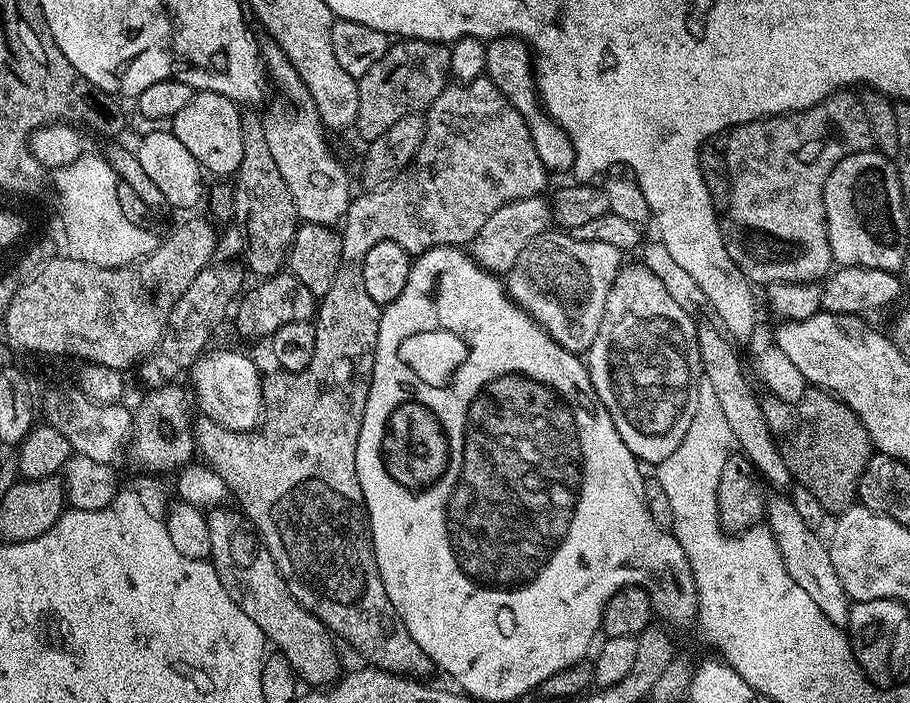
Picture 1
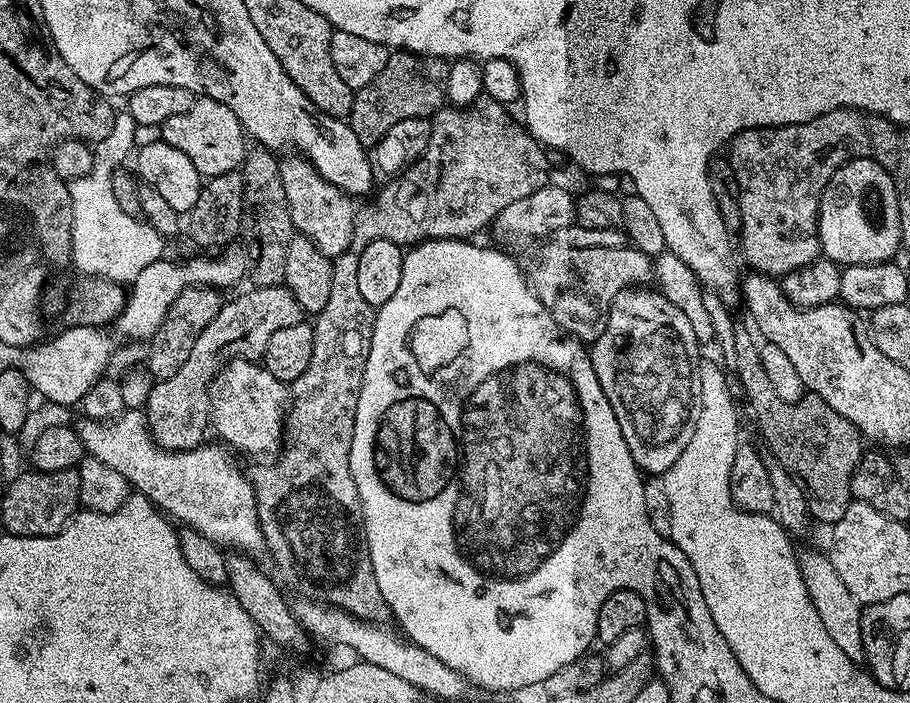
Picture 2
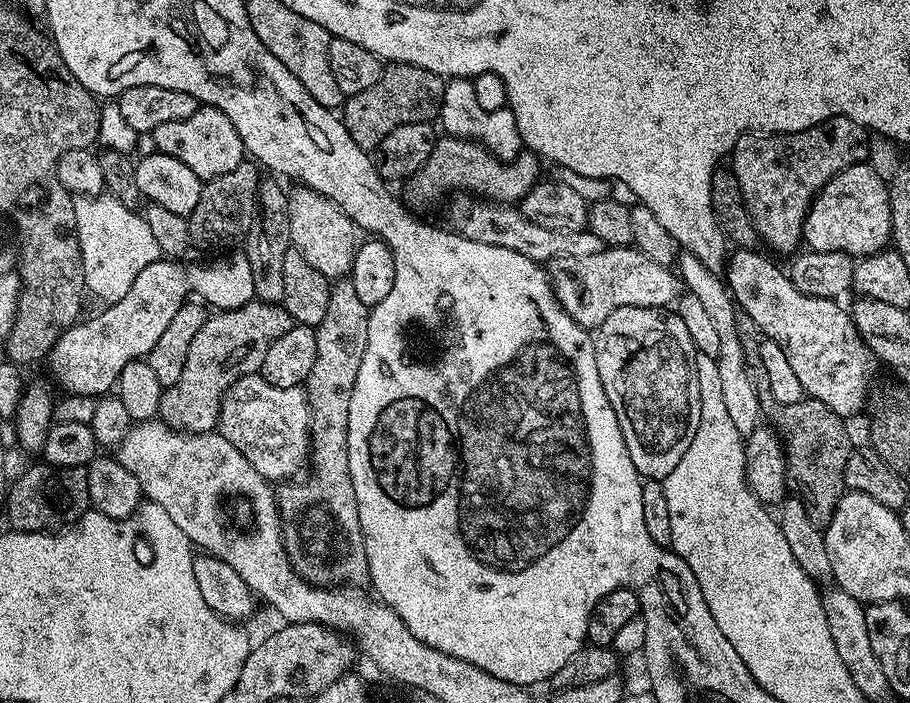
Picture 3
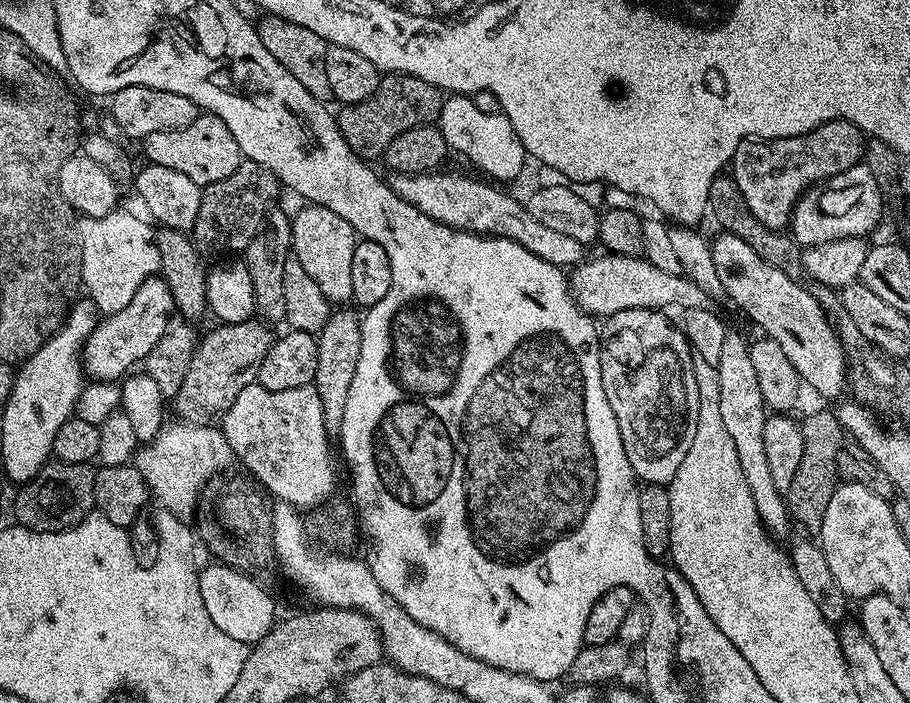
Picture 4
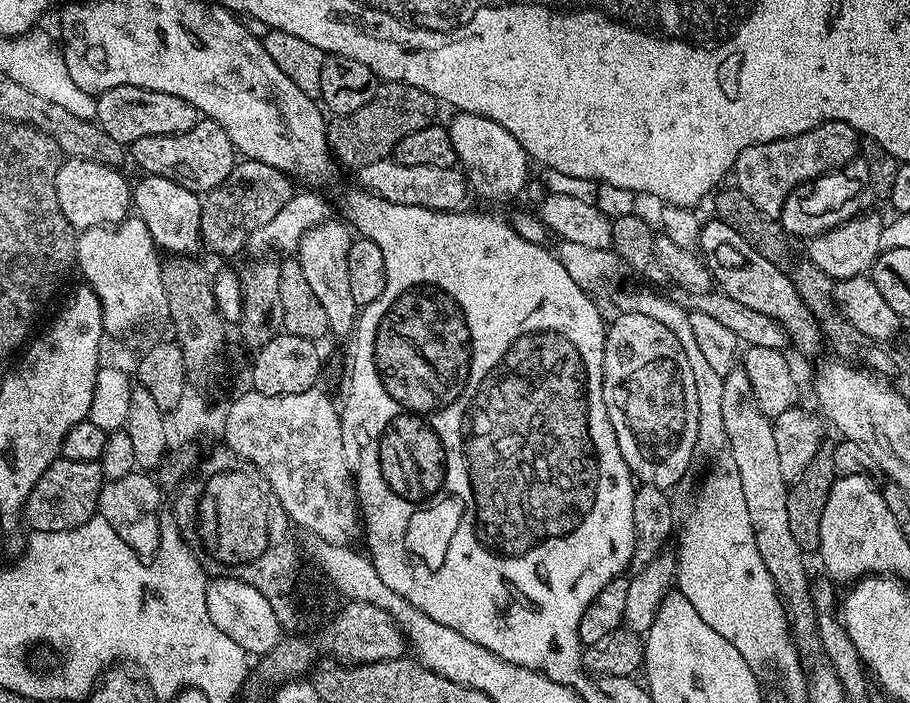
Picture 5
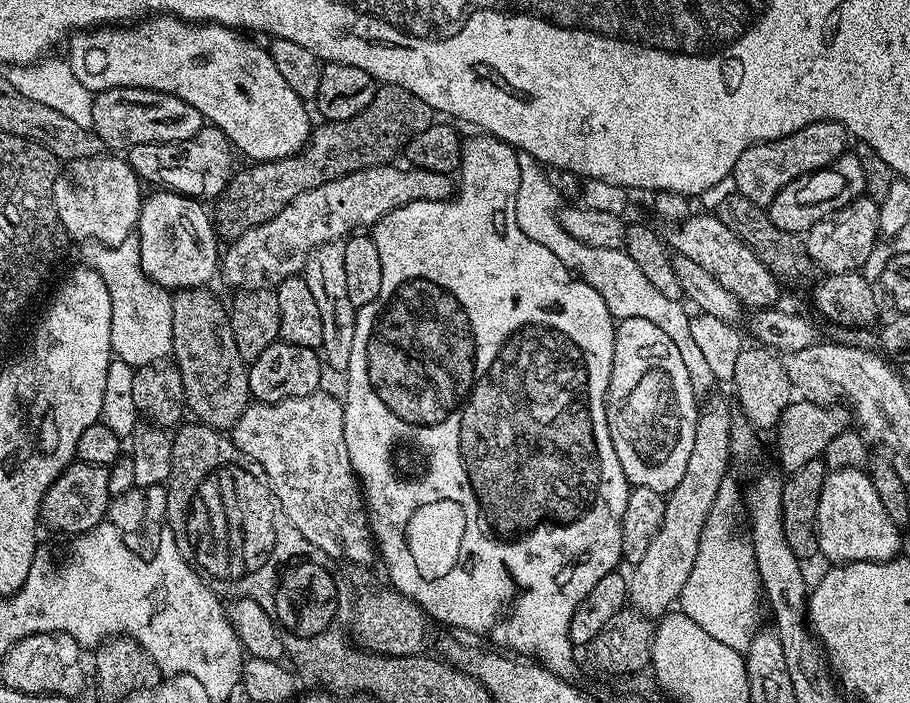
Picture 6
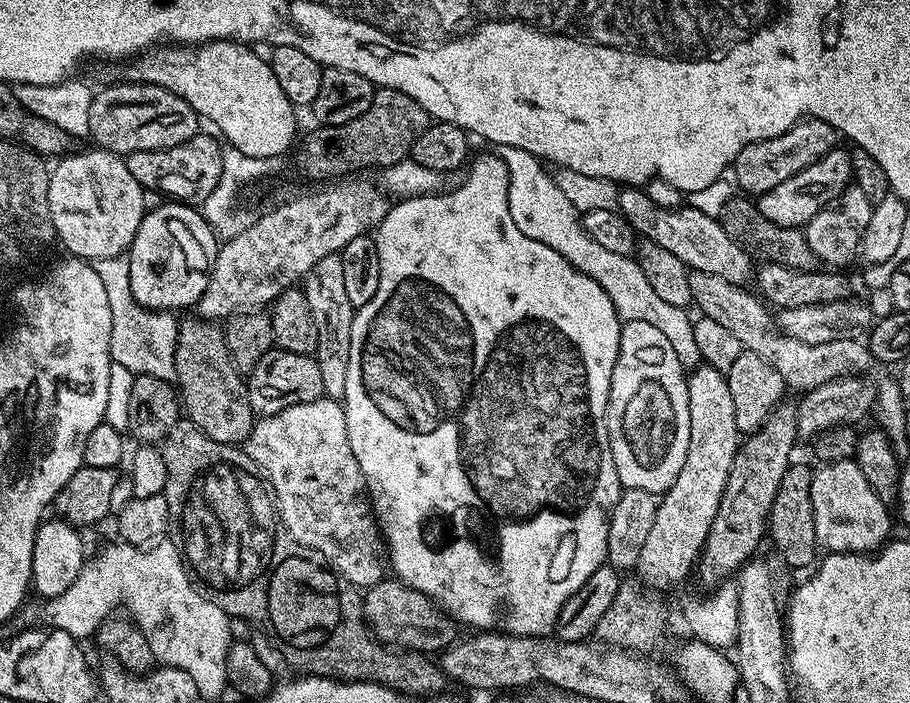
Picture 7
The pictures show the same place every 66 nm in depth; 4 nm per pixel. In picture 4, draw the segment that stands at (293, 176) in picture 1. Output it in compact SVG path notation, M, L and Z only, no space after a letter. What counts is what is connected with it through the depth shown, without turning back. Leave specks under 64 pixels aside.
M304 206L290 220L292 226L292 256L306 269L306 274L318 282L322 294L334 306L344 306L352 300L350 266L354 259L357 234L346 218L334 214L334 210L319 206Z

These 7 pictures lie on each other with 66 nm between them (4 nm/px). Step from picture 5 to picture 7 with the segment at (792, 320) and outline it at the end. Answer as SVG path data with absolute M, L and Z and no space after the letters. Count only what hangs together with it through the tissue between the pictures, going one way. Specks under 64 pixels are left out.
M624 186L619 189L617 209L624 221L632 227L637 237L658 242L670 254L682 258L682 262L694 272L714 274L726 278L726 282L747 285L754 276L754 260L747 248L743 248L721 226L719 219L708 217L689 206L663 208L650 202L647 191L640 186Z

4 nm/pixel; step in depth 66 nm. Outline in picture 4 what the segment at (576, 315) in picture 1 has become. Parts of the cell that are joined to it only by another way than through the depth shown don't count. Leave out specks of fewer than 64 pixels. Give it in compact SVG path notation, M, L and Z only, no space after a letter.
M600 254L597 260L585 259L573 267L570 272L570 291L583 312L593 318L607 318L622 310L635 308L652 308L669 310L668 308L702 308L709 303L709 296L694 286L694 282L683 274L666 274L666 270L658 270L643 255L613 256Z

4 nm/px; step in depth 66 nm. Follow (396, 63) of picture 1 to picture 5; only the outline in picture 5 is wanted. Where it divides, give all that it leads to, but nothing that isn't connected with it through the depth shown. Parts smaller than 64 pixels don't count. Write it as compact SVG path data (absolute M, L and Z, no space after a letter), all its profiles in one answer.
M395 82L381 83L378 94L362 106L362 110L354 110L354 114L336 116L328 124L328 139L331 151L352 170L359 170L372 162L387 160L395 153L398 142L406 138L406 134L414 134L414 130L422 130L426 126L437 123L436 108L438 102L426 90L413 84Z

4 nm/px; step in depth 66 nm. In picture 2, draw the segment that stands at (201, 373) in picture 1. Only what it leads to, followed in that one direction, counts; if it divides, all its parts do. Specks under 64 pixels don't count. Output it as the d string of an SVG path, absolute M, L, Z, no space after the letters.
M230 360L212 380L210 424L229 449L237 448L248 456L272 458L279 453L286 435L286 405L289 400L290 392L285 381L274 378L263 363Z

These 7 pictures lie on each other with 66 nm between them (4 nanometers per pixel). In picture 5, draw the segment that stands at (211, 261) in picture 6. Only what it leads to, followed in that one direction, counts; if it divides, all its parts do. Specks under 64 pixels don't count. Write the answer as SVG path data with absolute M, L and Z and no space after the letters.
M143 175L137 185L133 185L133 205L137 215L146 222L147 229L151 232L159 249L172 252L173 255L193 255L194 251L200 250L202 241L200 238L201 226L201 197L199 193L192 192L190 189L182 186L179 181L168 179L160 175Z

